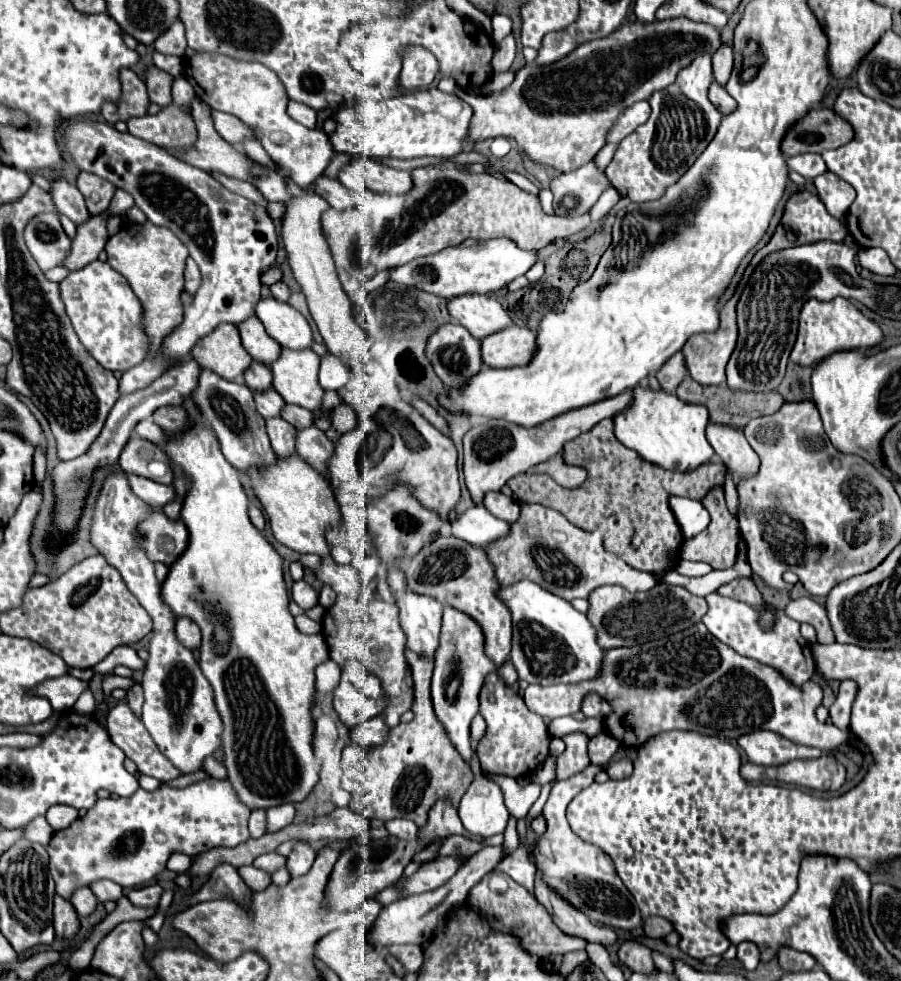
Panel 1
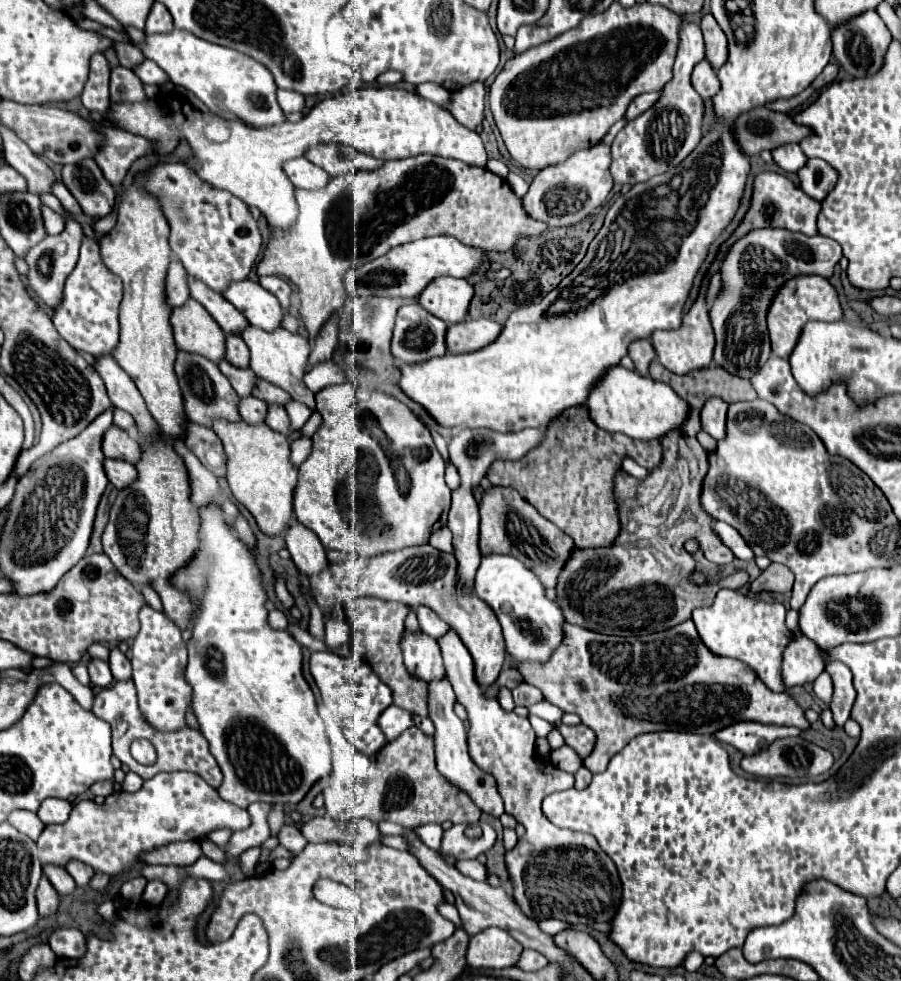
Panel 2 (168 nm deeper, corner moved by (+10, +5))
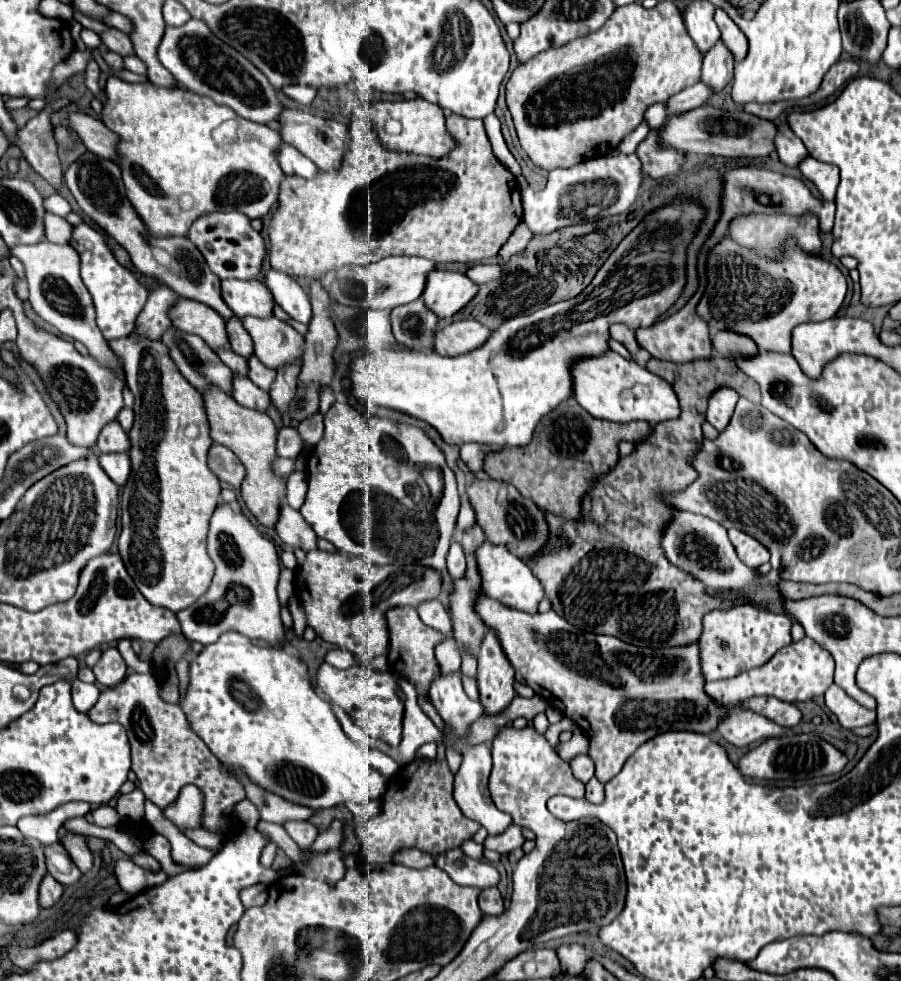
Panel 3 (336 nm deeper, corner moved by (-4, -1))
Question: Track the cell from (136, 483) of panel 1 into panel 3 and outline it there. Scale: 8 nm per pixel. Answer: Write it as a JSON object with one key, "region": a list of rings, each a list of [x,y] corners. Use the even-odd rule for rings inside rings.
{"region":[[[102,453],[100,465],[108,473],[108,477],[120,487],[128,481],[128,475],[132,471],[132,463],[128,459],[128,453]]]}

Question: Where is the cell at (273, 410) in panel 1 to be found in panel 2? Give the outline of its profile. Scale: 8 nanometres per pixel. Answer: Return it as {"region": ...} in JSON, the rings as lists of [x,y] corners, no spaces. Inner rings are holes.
{"region":[[[220,359],[218,367],[228,377],[228,381],[234,387],[234,391],[240,397],[246,397],[246,395],[252,393],[252,387],[254,387],[254,381],[256,381],[256,375],[252,373],[252,369],[238,369],[238,367],[230,365],[226,359]]]}

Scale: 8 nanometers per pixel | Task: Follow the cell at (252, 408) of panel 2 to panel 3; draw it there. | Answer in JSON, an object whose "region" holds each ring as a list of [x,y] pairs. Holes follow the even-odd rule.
{"region":[[[234,375],[232,387],[234,387],[232,397],[234,397],[240,405],[244,405],[244,407],[248,407],[248,409],[262,411],[262,413],[270,407],[270,395],[264,393],[262,389],[258,389],[258,387],[254,387],[254,383],[252,383],[250,379],[246,379],[246,377],[236,377],[236,375]]]}

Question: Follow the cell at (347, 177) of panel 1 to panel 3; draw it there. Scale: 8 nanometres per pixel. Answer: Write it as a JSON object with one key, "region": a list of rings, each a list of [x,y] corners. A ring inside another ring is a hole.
{"region":[[[284,109],[278,121],[282,123],[280,133],[282,133],[284,141],[294,145],[308,159],[312,159],[322,171],[334,171],[336,167],[344,165],[344,159],[348,153],[348,139],[350,139],[348,125],[330,121],[330,119],[320,119],[316,115],[304,113],[304,111],[290,111],[290,109]]]}

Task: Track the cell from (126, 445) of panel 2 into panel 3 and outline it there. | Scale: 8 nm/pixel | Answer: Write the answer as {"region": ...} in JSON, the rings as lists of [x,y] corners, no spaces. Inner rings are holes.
{"region":[[[108,423],[98,437],[98,449],[102,453],[128,453],[128,435],[120,427],[120,423]]]}

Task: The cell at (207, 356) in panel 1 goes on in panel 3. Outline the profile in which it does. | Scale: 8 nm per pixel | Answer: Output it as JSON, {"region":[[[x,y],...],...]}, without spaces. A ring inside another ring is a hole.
{"region":[[[180,299],[170,311],[170,319],[176,329],[202,337],[214,351],[230,347],[228,333],[224,329],[226,321],[204,303]]]}

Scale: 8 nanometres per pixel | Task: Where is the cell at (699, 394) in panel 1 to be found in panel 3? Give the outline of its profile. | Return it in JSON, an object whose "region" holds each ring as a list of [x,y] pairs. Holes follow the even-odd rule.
{"region":[[[722,355],[684,365],[650,357],[646,367],[674,387],[682,405],[680,417],[660,423],[646,443],[636,445],[632,455],[620,457],[618,465],[582,501],[582,521],[574,523],[546,513],[550,539],[540,559],[526,563],[544,583],[552,609],[574,627],[658,649],[698,641],[702,615],[724,609],[720,603],[726,605],[726,601],[710,597],[700,579],[692,579],[692,575],[672,567],[664,559],[664,551],[660,551],[660,523],[676,507],[664,503],[660,491],[684,491],[688,483],[694,483],[696,469],[692,467],[692,459],[704,439],[702,423],[706,421],[712,393],[720,387],[730,387],[740,397],[760,403],[760,389],[754,379],[748,375],[742,377],[734,361]],[[614,537],[620,543],[614,543]],[[586,561],[590,563],[586,565]]]}

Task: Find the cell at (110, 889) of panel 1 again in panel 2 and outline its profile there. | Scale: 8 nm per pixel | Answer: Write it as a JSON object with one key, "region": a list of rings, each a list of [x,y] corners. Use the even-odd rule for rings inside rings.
{"region":[[[74,859],[66,863],[66,871],[74,877],[78,887],[86,887],[88,881],[92,879],[92,875],[94,875],[94,869],[90,869],[90,865],[86,865],[82,861],[74,861]]]}

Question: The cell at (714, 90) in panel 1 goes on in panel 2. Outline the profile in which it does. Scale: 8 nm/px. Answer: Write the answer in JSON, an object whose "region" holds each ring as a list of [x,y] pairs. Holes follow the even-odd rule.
{"region":[[[706,59],[700,61],[694,67],[694,71],[692,71],[692,85],[694,85],[694,89],[698,91],[698,95],[702,99],[710,99],[710,97],[714,97],[718,93],[720,81],[716,77],[716,71],[710,67],[710,63]]]}

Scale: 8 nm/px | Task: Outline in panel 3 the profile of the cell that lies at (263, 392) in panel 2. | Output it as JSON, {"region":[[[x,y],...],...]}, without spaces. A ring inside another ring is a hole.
{"region":[[[252,355],[252,357],[248,359],[248,367],[250,367],[248,379],[250,379],[256,387],[260,387],[262,391],[270,391],[274,379],[276,379],[276,371],[274,371],[274,369],[268,369],[266,365],[262,365],[256,355]]]}

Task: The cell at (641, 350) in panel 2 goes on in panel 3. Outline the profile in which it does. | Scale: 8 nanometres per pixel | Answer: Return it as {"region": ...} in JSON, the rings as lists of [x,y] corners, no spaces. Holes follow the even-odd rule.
{"region":[[[618,323],[618,325],[612,325],[610,327],[610,335],[612,335],[612,339],[616,339],[616,341],[620,341],[632,355],[636,355],[642,347],[640,347],[640,343],[636,341],[636,333],[630,329],[630,327],[626,327],[626,325],[622,325],[622,323]]]}

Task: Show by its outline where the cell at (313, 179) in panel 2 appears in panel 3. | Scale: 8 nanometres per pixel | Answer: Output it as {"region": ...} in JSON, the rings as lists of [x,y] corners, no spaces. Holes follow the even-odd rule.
{"region":[[[282,145],[278,151],[278,163],[286,175],[296,175],[302,179],[314,179],[320,169],[304,155],[300,155],[292,145]]]}

